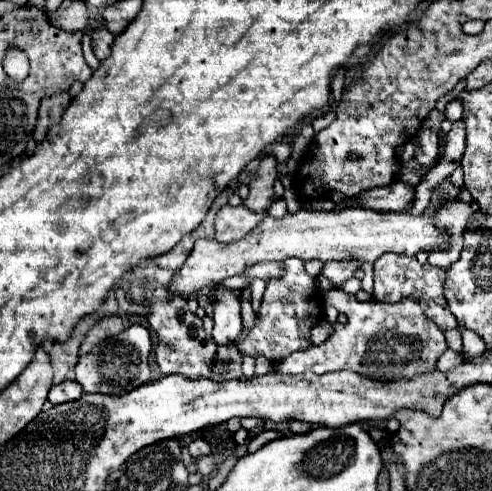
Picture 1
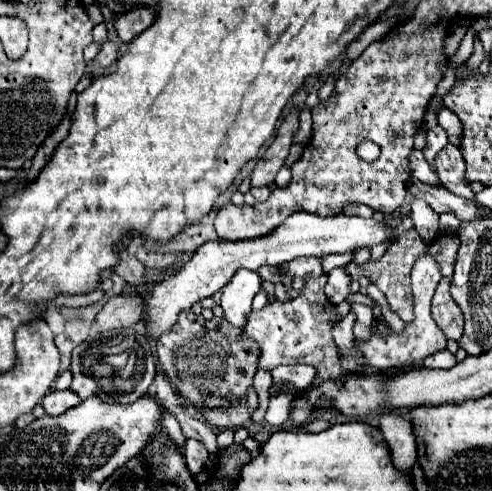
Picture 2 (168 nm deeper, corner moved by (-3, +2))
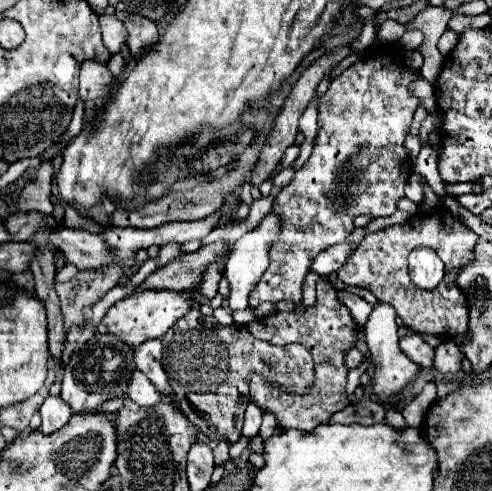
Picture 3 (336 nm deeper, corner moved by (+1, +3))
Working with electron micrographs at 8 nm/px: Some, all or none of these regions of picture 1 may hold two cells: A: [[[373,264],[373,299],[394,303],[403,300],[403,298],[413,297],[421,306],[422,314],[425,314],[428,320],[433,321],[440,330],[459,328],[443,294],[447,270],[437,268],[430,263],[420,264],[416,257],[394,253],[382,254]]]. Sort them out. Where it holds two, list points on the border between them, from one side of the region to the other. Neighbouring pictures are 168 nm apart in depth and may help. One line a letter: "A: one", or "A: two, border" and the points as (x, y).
A: one

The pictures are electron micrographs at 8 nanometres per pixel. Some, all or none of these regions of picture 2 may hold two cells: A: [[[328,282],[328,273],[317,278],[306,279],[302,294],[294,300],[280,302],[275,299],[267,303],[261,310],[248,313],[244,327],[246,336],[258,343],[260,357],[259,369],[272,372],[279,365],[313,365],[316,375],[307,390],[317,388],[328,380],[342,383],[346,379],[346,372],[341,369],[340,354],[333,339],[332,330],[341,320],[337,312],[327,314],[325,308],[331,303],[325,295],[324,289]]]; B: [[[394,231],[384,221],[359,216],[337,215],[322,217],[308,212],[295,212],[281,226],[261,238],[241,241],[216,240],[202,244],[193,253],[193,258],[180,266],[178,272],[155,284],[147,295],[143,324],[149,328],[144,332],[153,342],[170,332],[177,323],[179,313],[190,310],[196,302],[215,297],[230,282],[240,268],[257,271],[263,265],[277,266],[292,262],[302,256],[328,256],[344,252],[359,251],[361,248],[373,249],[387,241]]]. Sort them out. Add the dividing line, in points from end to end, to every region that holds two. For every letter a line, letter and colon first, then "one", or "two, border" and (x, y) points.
A: one
B: one

